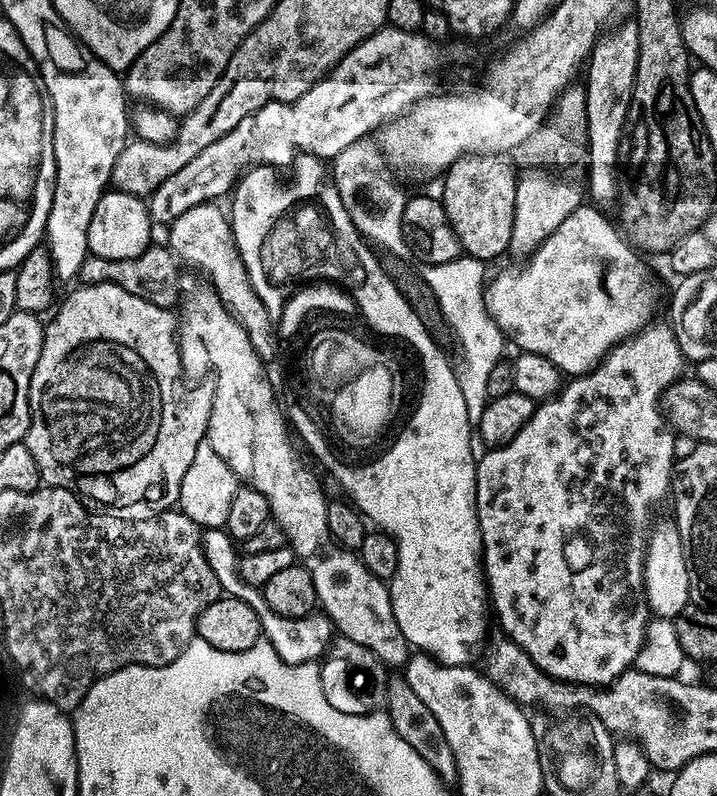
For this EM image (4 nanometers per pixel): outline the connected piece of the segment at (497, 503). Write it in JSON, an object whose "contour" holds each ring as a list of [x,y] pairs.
{"contour":[[[645,323],[639,331],[615,344],[590,372],[571,377],[555,396],[549,396],[537,407],[535,414],[518,430],[509,444],[488,448],[484,457],[476,460],[476,513],[482,538],[482,563],[486,592],[490,604],[500,615],[499,627],[510,639],[555,680],[566,680],[569,684],[591,684],[608,686],[635,665],[650,621],[648,593],[644,591],[644,558],[648,555],[648,539],[653,531],[652,511],[670,492],[675,435],[661,408],[661,396],[666,389],[685,375],[686,361],[678,346],[676,336],[667,323]]]}

